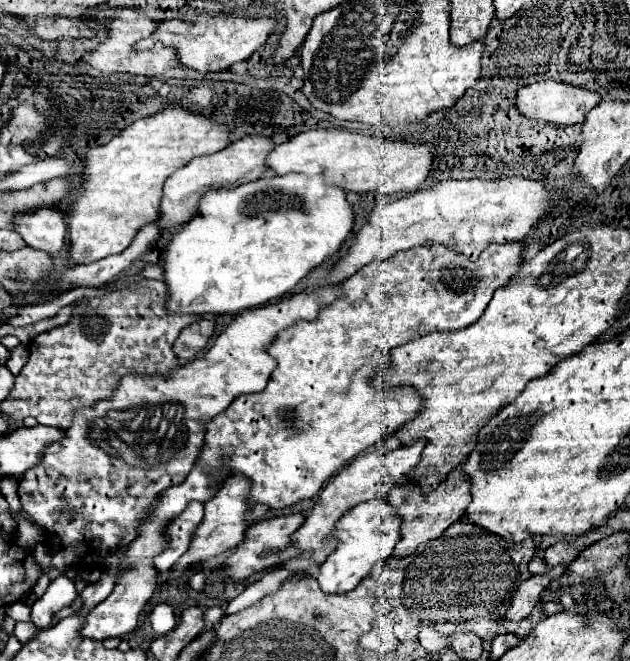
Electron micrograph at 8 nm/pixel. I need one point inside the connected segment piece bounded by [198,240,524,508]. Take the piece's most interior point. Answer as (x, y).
(319, 410)

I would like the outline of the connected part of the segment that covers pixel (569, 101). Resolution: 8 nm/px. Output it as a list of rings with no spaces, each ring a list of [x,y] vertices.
[[[542,80],[542,82],[532,82],[522,88],[518,88],[518,98],[516,106],[522,114],[542,120],[542,122],[552,122],[552,124],[582,124],[586,114],[594,108],[594,104],[600,102],[602,96],[594,90],[578,88],[578,86],[568,86],[564,82],[556,80]]]

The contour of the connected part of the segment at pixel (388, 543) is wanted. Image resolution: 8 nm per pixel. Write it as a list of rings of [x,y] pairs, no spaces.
[[[368,500],[346,512],[336,526],[338,546],[318,570],[316,580],[320,588],[328,594],[340,594],[356,588],[358,582],[368,576],[378,562],[386,560],[392,554],[394,546],[400,540],[400,526],[402,518],[398,516],[396,506],[390,506],[384,500]]]

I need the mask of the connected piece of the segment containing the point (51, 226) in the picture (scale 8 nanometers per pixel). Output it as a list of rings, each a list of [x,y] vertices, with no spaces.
[[[38,208],[30,216],[22,216],[14,228],[28,246],[56,256],[66,248],[66,214],[58,208]]]

